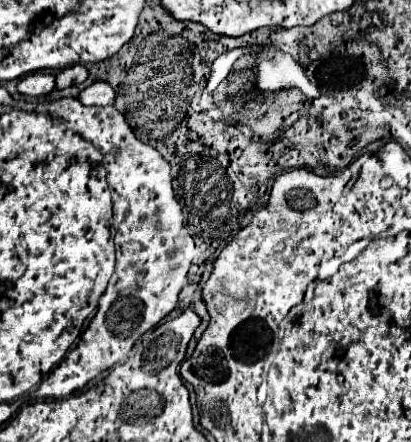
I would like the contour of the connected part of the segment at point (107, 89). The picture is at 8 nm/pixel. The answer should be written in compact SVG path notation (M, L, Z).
M94 82L88 88L84 88L78 96L78 100L86 106L108 106L114 104L116 92L108 82Z

